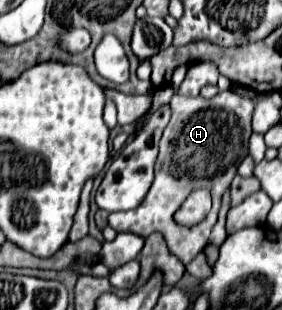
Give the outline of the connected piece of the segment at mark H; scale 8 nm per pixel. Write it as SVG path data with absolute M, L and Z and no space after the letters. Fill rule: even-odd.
M170 84L170 88L174 92L170 100L172 118L160 140L160 154L156 162L154 184L138 208L110 214L108 224L116 232L132 232L142 238L150 236L152 232L162 232L166 236L166 242L172 254L176 254L184 264L188 264L206 246L210 230L218 218L220 198L224 190L230 186L232 178L236 176L240 162L248 156L248 138L252 134L250 120L254 112L254 100L230 90L220 92L218 96L206 100L202 96L184 96L174 84ZM196 188L210 188L212 210L200 224L186 228L176 224L172 214L180 208L186 196Z

